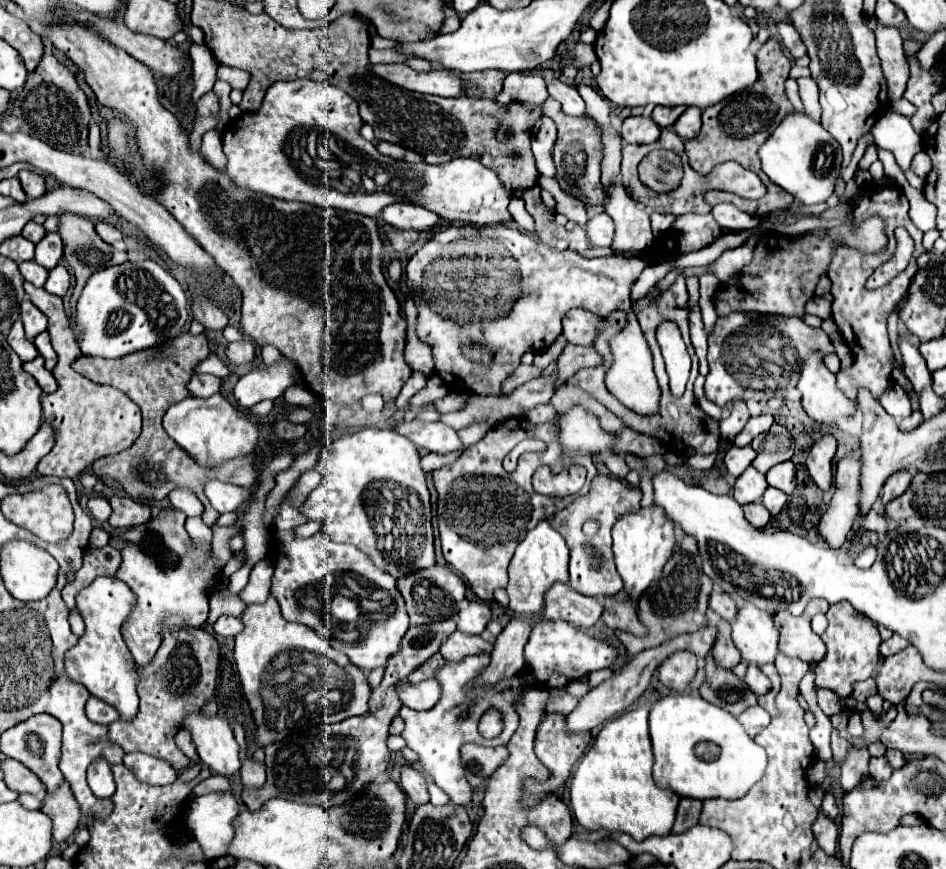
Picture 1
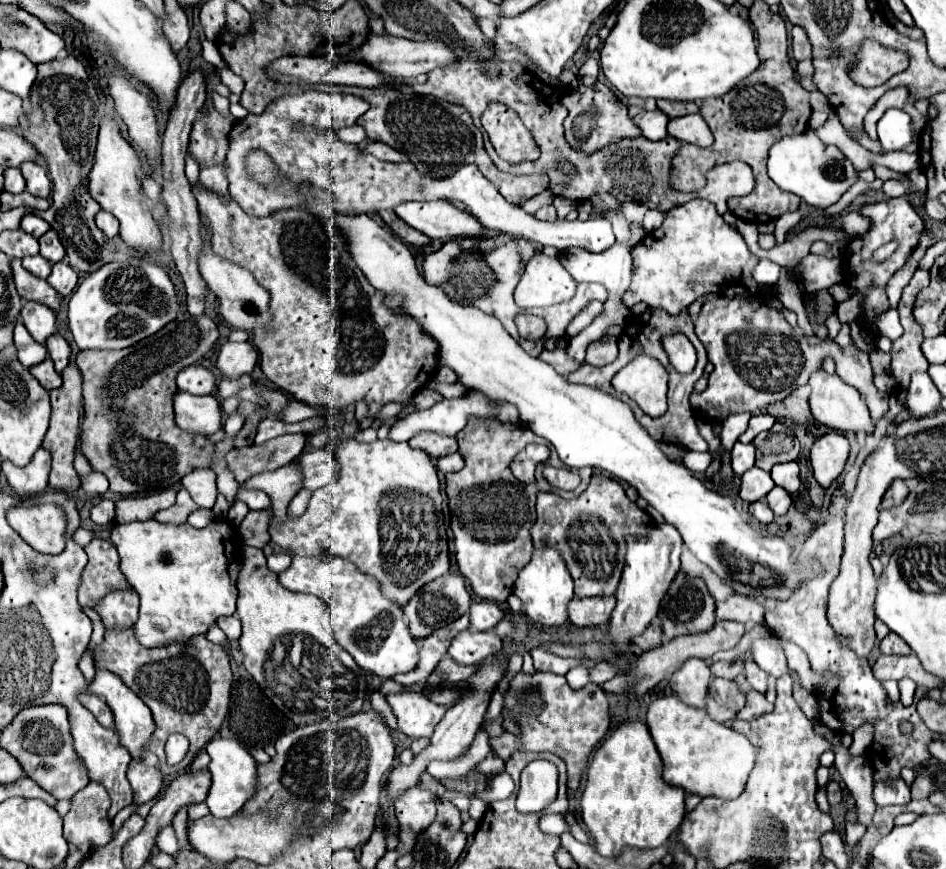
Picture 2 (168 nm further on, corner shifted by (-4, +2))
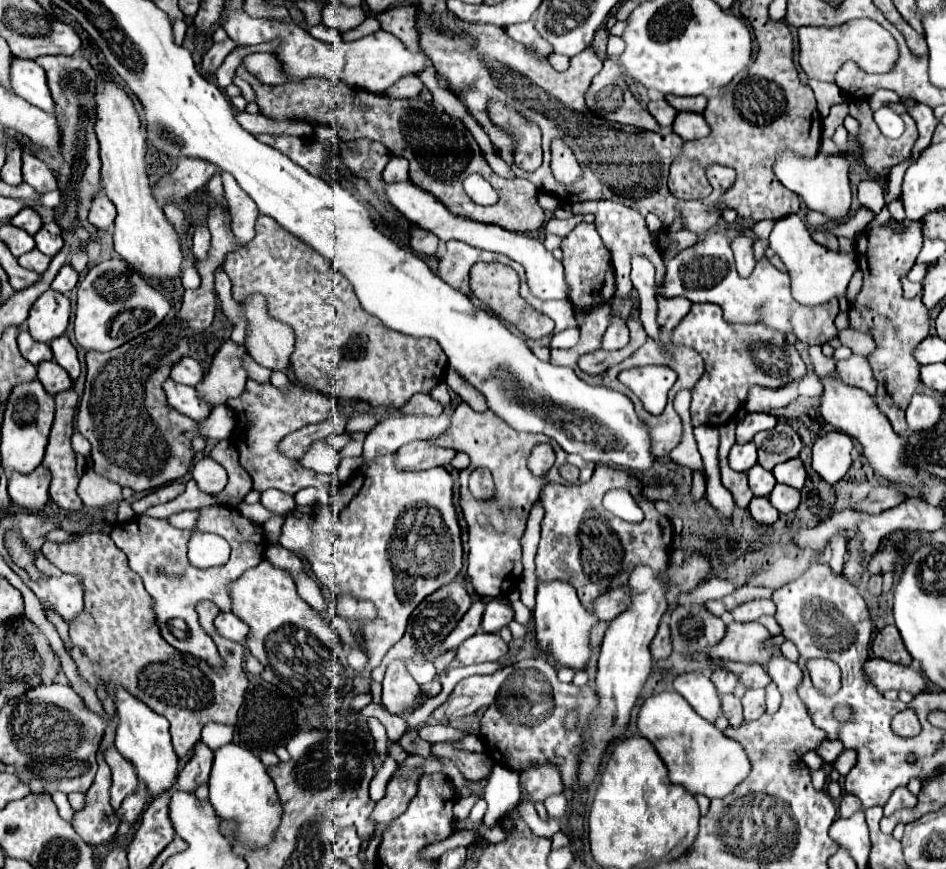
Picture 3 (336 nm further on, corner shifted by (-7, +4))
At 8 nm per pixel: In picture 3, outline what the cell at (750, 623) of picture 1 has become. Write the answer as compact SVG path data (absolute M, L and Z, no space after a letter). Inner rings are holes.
M777 656L777 658L773 658L773 662L769 662L767 674L777 684L781 694L795 692L803 682L801 668L795 662L791 662L791 660L783 658L783 656Z

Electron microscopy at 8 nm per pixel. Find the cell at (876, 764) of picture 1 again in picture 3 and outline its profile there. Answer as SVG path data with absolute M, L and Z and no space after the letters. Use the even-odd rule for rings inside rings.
M897 788L891 794L889 802L885 804L885 816L891 816L899 808L915 808L915 804L917 804L917 798L907 788Z

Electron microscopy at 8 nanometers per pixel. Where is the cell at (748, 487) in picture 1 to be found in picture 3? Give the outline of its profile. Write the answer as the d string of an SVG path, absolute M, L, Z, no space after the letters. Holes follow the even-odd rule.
M755 464L749 470L749 488L753 490L755 496L769 496L775 484L777 484L775 476L769 470L765 470L763 466Z

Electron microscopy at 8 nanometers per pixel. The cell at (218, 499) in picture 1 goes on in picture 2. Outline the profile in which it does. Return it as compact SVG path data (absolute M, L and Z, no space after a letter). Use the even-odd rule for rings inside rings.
M242 486L236 492L236 500L246 502L250 510L264 510L270 504L270 500L266 498L266 492L254 490L254 488L242 488Z

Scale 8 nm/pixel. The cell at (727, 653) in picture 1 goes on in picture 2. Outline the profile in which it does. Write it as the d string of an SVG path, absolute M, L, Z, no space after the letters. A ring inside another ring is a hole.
M714 662L712 666L710 666L710 670L712 670L712 674L714 676L720 676L720 678L726 678L726 680L734 680L738 674L742 674L744 672L744 662Z

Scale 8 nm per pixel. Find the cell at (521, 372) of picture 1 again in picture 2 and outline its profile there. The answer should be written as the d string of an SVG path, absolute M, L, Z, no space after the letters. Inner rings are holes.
M544 350L538 358L542 358L546 364L552 364L556 372L562 376L568 376L572 370L580 366L580 364L574 364L574 360L570 360L564 350Z

